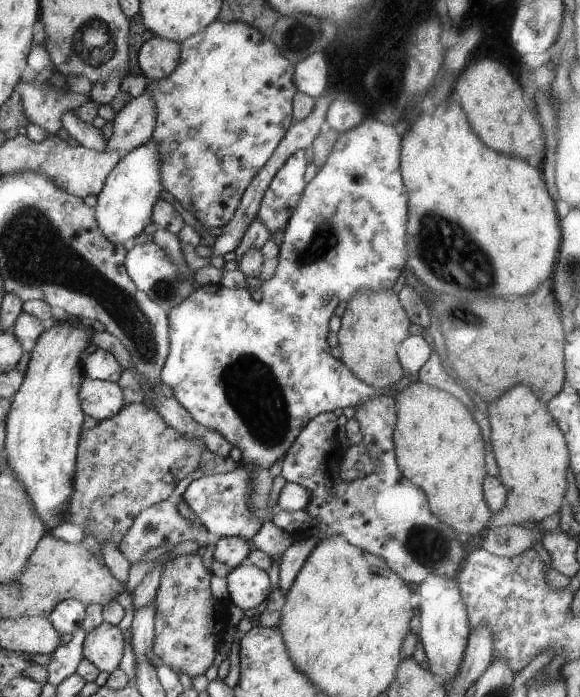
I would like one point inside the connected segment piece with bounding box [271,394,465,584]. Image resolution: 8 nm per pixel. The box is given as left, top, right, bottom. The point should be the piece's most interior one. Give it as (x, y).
(382, 513)

